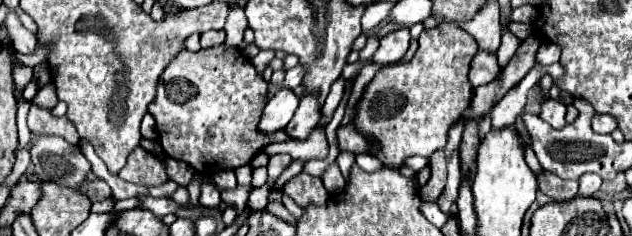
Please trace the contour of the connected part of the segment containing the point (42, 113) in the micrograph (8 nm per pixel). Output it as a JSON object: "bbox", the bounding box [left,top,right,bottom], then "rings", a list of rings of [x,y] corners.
{"bbox":[28,103,80,145],"rings":[[[32,103],[30,111],[28,111],[28,129],[34,137],[36,135],[60,135],[74,145],[80,139],[78,131],[74,129],[74,123],[66,115],[64,117],[54,117],[50,109],[40,107],[36,103]]]}

